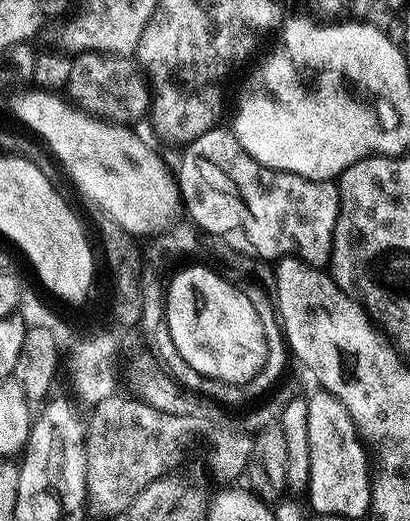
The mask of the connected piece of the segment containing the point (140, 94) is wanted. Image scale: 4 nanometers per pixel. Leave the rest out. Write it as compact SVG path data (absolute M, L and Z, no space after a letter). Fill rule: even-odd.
M97 51L74 55L65 94L76 106L80 106L85 114L92 114L94 118L116 124L135 124L131 122L137 121L142 114L144 117L153 101L152 91L144 75L130 57Z

